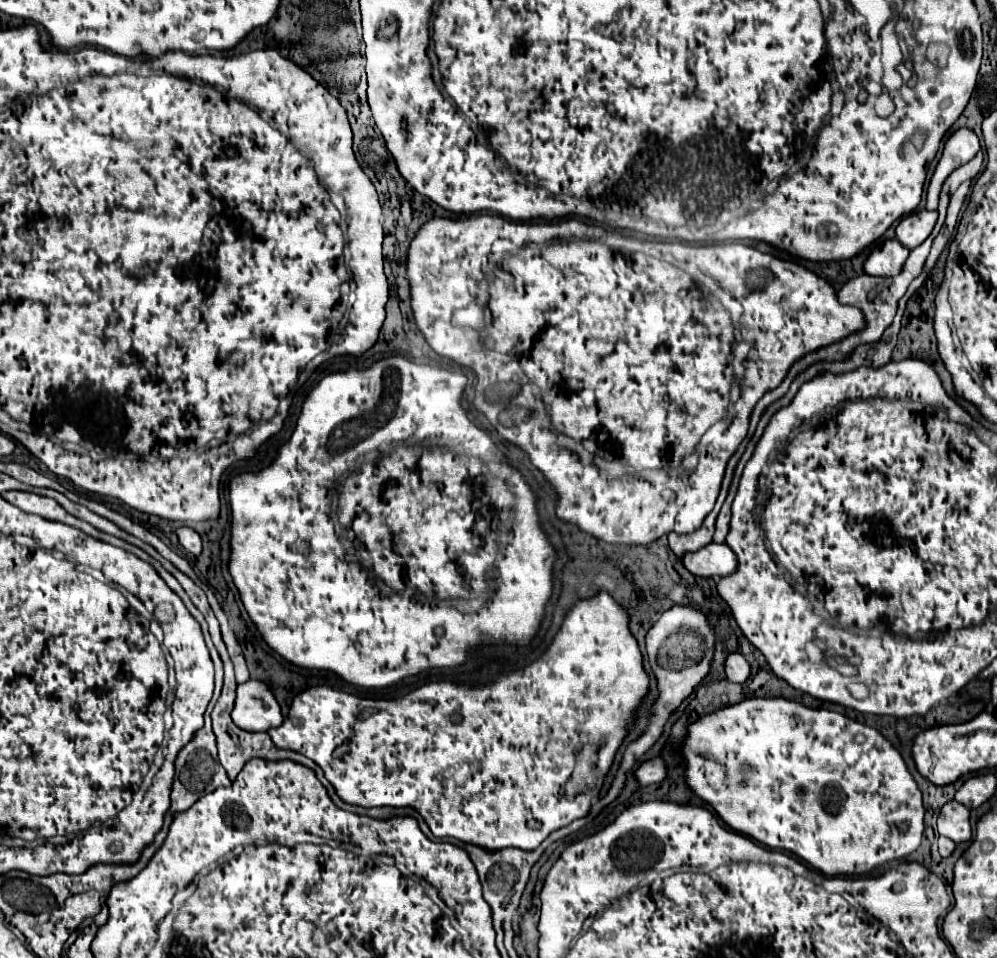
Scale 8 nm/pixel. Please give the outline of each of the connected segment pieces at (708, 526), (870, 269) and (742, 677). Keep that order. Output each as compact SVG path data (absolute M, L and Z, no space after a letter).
M719 506L713 508L713 512L705 518L703 526L691 534L669 534L669 548L675 552L675 556L683 556L685 552L693 552L693 550L699 550L707 544L711 544L713 540L713 532L715 532L715 518L719 514Z
M895 238L881 240L865 260L865 272L871 276L897 276L909 256L909 250Z
M729 654L727 660L725 660L725 674L727 674L727 680L729 682L735 682L735 684L743 684L747 682L749 674L751 674L751 668L749 668L749 662L739 654Z

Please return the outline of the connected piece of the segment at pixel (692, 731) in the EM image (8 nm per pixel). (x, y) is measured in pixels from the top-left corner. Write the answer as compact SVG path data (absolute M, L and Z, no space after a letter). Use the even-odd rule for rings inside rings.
M749 698L743 700L735 706L727 706L723 710L717 710L715 714L707 714L703 718L699 718L695 724L689 726L689 734L681 746L681 754L685 760L685 774L687 774L687 784L689 788L703 798L705 802L709 802L715 812L721 816L721 820L735 832L743 832L751 838L755 838L757 842L765 844L767 848L777 848L777 850L787 850L793 852L797 858L801 858L805 864L811 864L815 870L819 870L825 876L859 876L859 874L867 874L873 868L891 862L891 860L899 860L911 852L915 852L921 844L923 838L923 800L921 800L921 792L913 780L913 776L909 774L901 754L875 730L869 726L863 726L859 722L853 722L849 718L845 718L839 712L831 712L831 710L813 710L807 708L799 702L793 700L785 700L785 698ZM855 734L863 734L865 742L863 744L855 744L853 736Z

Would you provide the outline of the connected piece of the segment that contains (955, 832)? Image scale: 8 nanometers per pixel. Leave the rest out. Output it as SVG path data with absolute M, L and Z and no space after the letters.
M951 800L941 808L941 814L937 818L937 828L941 836L951 838L955 844L971 840L971 826L969 826L969 810Z

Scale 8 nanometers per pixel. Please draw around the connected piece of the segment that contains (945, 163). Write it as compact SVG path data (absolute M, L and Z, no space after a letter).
M959 128L947 138L943 156L941 156L941 160L935 168L935 174L929 182L929 188L927 188L927 210L937 210L939 192L941 192L941 186L947 180L947 176L961 164L969 162L979 152L979 148L981 148L979 136L971 128Z

